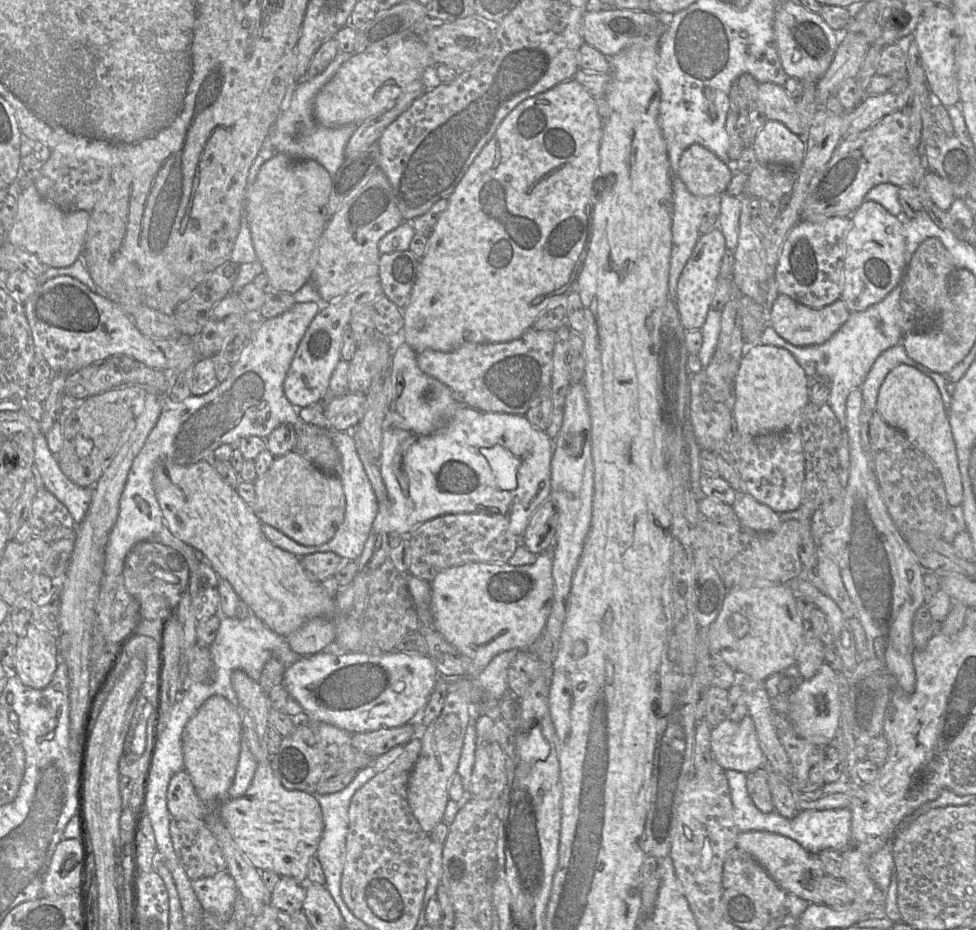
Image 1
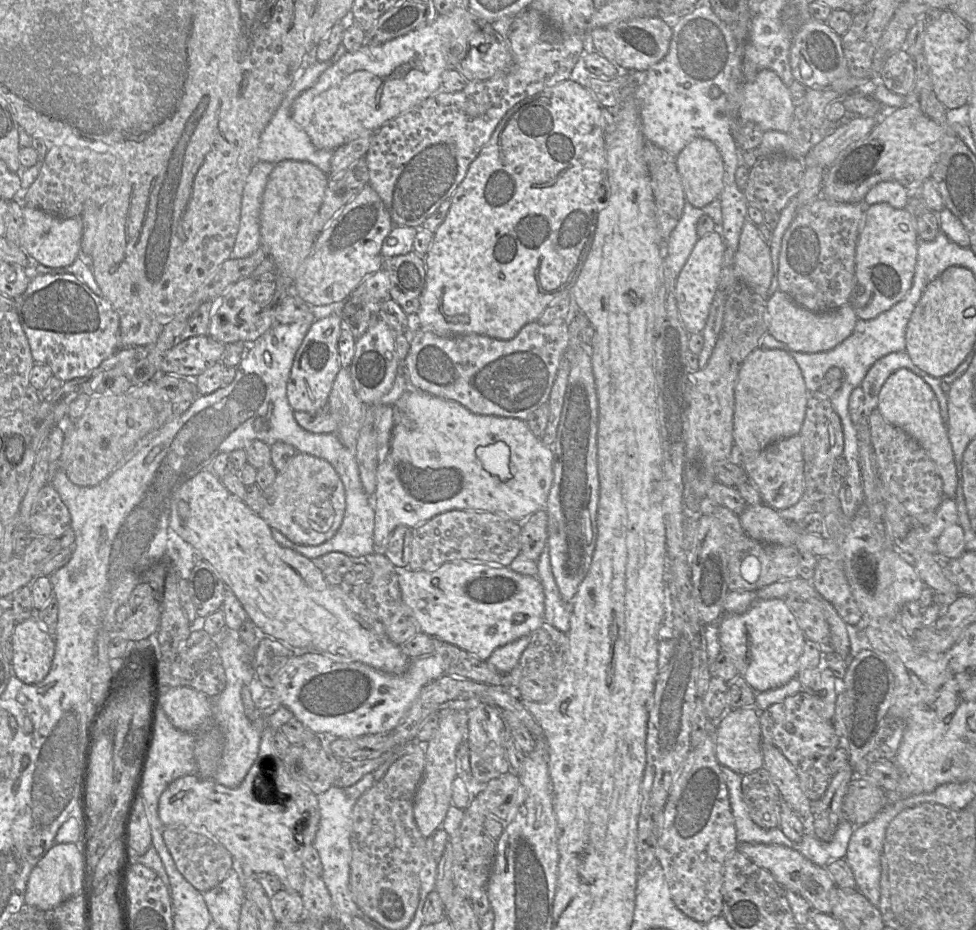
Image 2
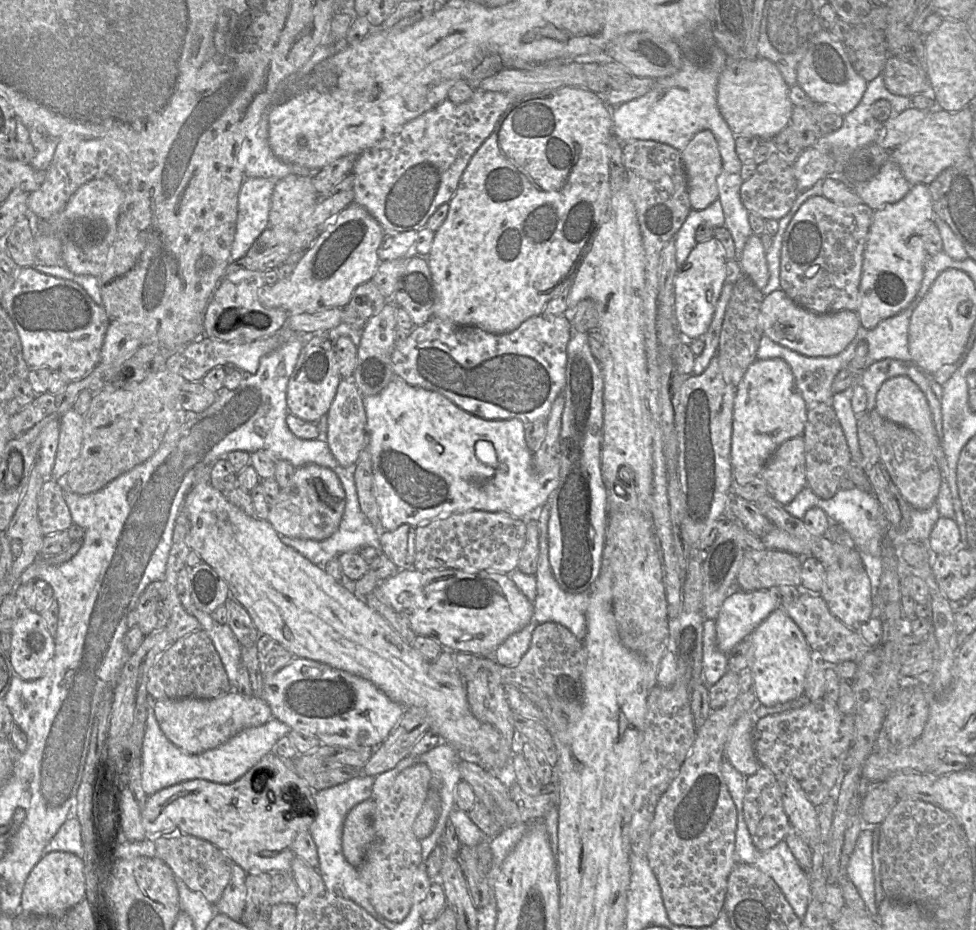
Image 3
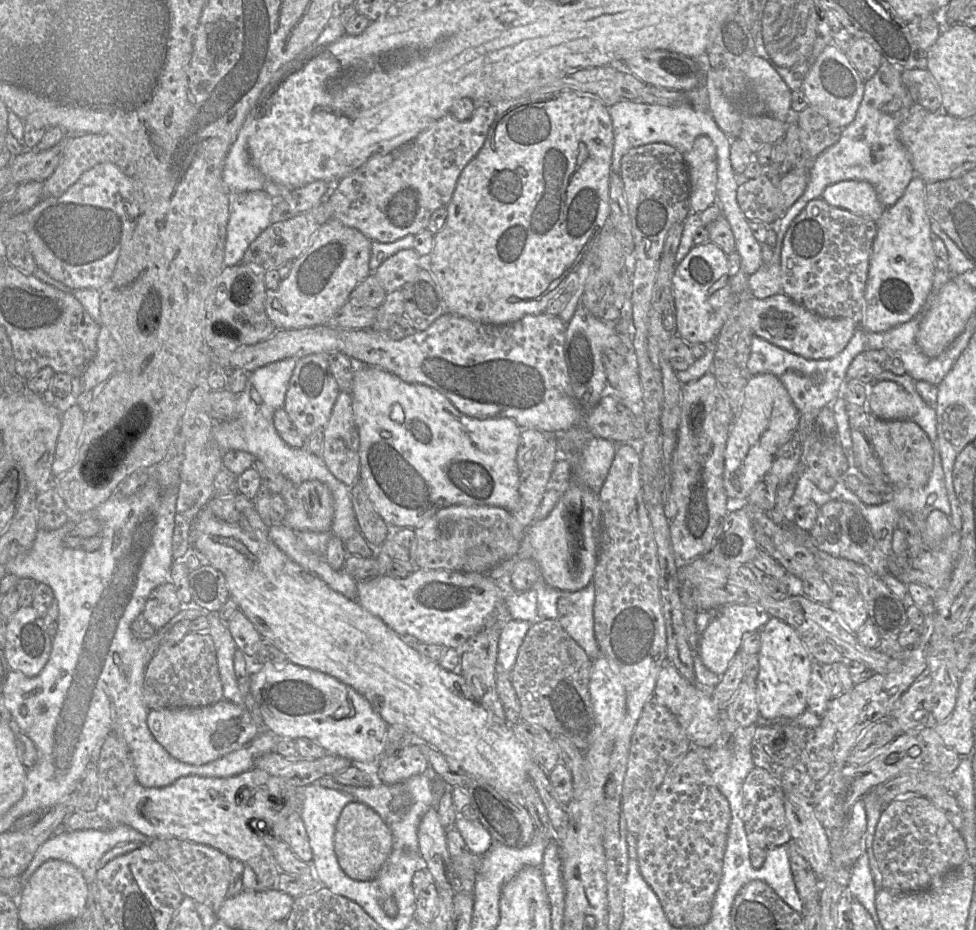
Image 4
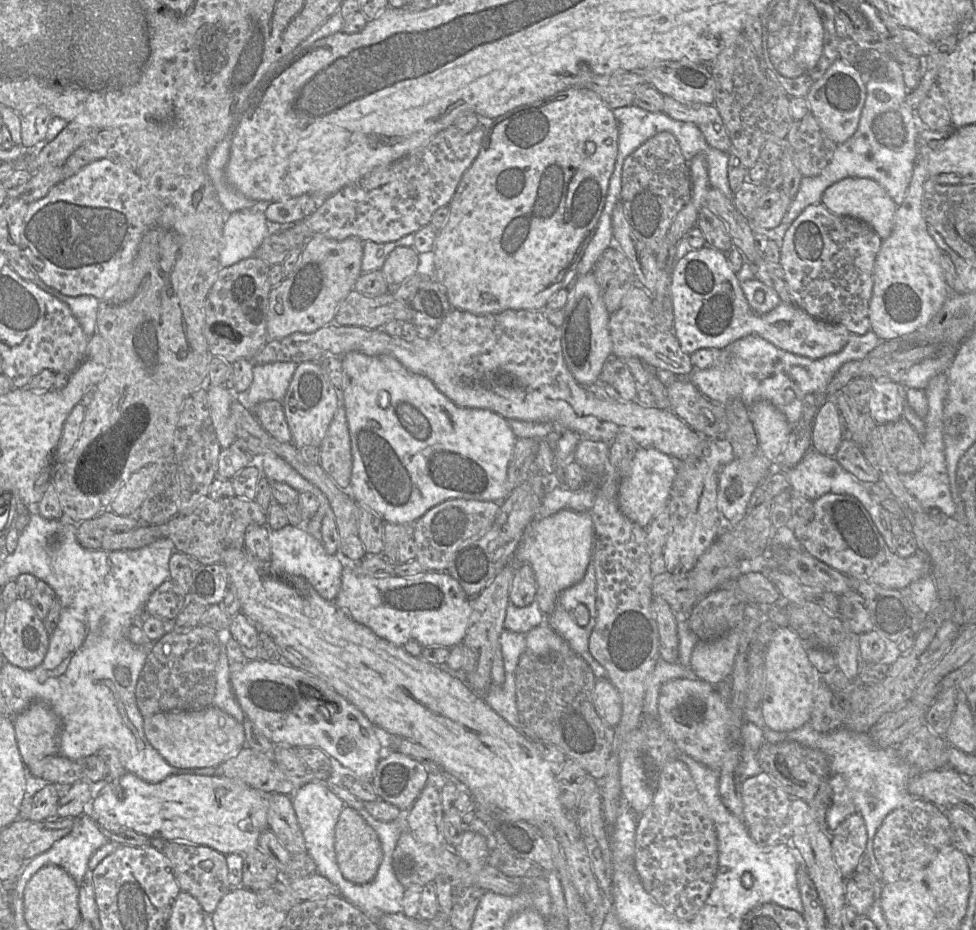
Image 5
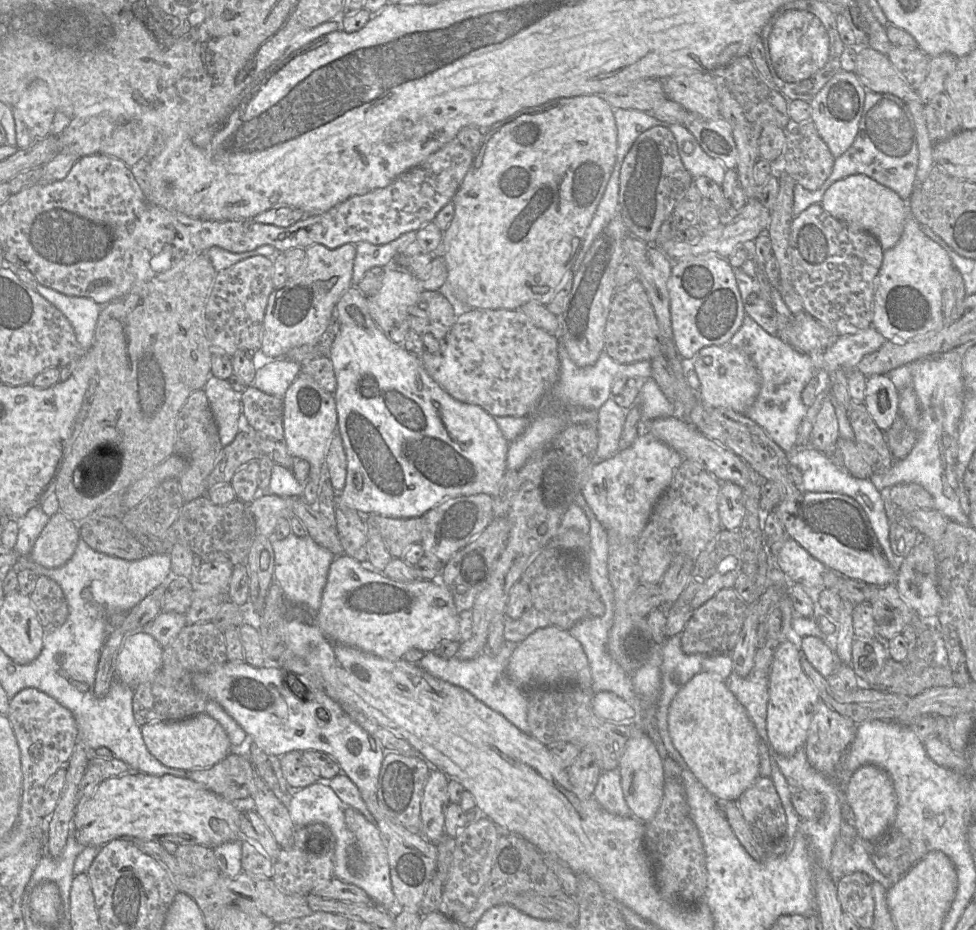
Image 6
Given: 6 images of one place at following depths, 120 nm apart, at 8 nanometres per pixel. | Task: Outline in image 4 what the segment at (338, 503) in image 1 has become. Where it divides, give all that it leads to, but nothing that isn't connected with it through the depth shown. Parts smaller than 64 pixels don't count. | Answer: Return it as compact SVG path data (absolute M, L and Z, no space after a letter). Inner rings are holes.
M317 480L297 485L296 506L288 510L283 524L296 532L330 531L334 515L333 499L327 485Z

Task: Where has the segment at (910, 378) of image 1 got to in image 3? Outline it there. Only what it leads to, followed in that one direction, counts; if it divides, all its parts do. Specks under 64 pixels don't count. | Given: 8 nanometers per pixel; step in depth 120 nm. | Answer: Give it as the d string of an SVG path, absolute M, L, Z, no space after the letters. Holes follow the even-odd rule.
M900 375L884 381L877 391L874 409L884 419L911 429L922 438L936 459L941 471L941 482L946 480L948 468L941 440L935 431L927 400L920 388L911 379Z

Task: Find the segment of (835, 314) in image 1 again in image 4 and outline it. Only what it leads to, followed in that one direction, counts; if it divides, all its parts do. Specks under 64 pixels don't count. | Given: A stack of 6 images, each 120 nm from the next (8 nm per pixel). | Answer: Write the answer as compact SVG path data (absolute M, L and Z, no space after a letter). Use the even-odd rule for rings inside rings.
M779 293L765 299L749 299L749 328L754 336L805 359L826 360L837 356L860 327L850 318L819 316Z

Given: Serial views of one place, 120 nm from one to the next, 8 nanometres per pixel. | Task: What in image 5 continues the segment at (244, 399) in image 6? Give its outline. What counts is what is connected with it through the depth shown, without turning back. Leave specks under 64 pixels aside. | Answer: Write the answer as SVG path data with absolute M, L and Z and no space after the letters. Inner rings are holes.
M276 400L260 402L252 412L261 426L276 440L291 442L292 437L281 402Z

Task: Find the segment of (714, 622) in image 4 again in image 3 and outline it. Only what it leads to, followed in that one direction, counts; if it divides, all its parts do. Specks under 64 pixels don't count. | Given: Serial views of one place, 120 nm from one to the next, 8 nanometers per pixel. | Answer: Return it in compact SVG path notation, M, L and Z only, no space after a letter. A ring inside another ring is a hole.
M733 589L715 619L718 649L729 654L778 607L780 595L777 590Z

